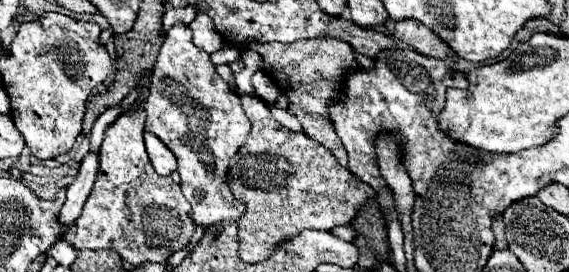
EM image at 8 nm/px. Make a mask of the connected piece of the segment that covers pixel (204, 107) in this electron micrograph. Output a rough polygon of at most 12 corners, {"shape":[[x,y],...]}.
{"shape":[[174,24],[146,130],[174,152],[190,218],[238,222],[226,184],[250,134],[240,96]]}

